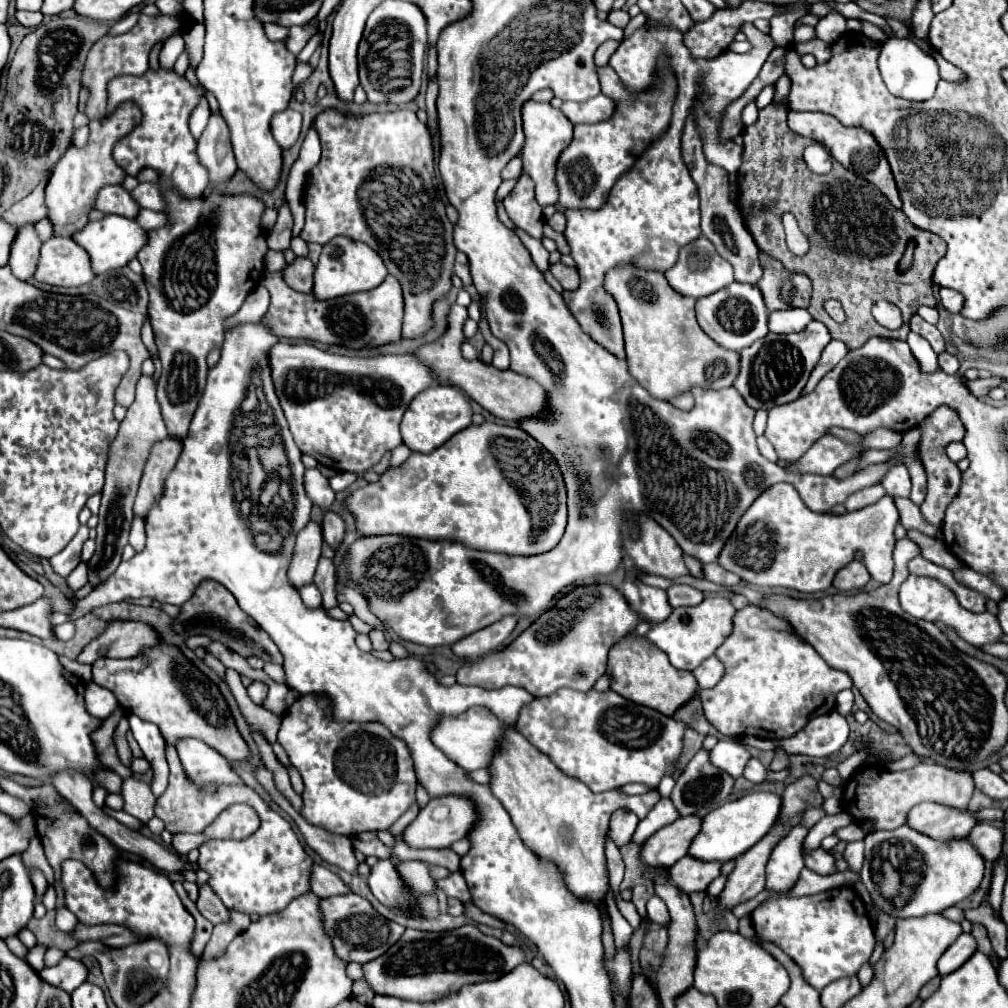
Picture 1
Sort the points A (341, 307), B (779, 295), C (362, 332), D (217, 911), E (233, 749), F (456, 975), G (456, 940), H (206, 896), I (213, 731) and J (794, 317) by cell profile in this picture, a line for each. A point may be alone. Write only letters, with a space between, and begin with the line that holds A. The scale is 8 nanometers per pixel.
A C
B
D H
E I
F G
J

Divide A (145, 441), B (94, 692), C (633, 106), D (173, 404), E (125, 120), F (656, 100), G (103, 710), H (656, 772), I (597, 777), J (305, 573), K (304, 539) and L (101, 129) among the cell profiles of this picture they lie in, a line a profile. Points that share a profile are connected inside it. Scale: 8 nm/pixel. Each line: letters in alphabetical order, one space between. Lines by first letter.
A
B G
C F
D
E L
H I
J K

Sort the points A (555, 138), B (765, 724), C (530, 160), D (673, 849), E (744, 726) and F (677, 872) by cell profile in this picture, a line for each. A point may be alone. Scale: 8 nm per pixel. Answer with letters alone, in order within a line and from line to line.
A C
B E
D
F

